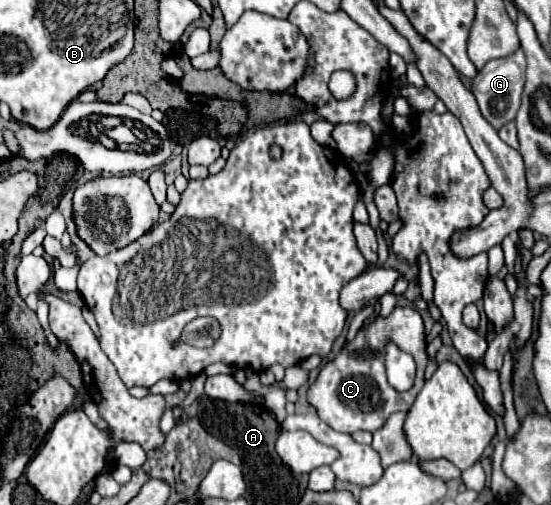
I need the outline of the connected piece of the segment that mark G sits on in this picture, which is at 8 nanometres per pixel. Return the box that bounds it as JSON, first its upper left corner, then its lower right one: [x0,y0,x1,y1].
[471,49,527,131]

